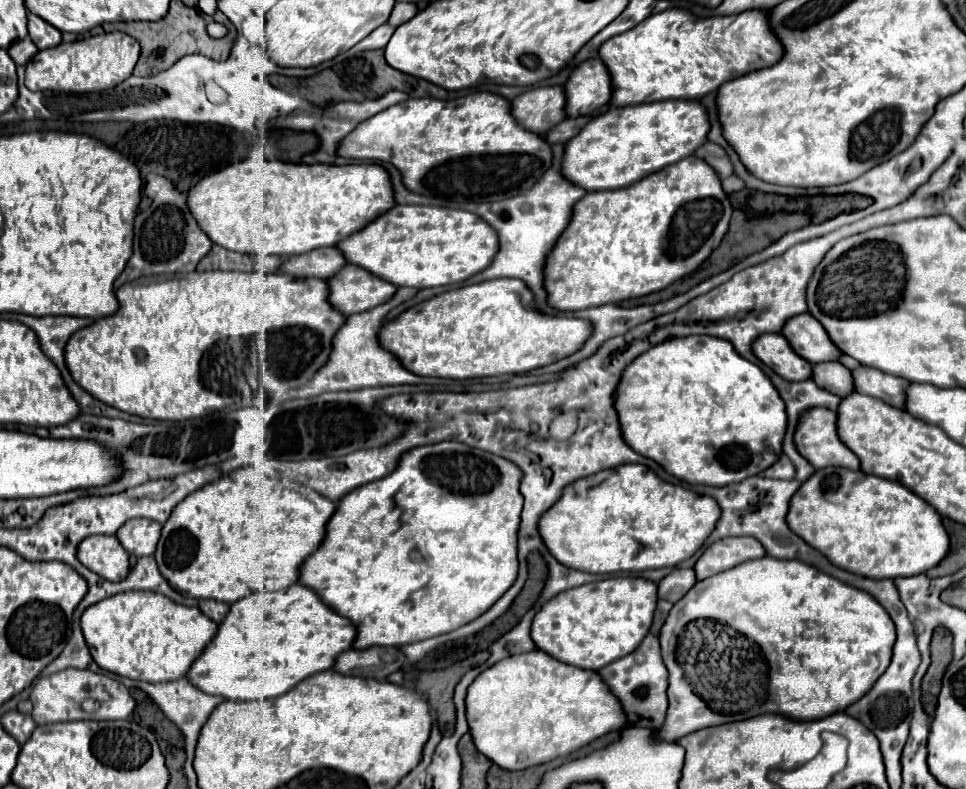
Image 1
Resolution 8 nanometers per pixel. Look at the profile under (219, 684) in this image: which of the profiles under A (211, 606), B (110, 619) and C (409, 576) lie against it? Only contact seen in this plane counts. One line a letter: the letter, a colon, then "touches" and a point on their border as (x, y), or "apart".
A: touches (225, 614)
B: touches (202, 650)
C: touches (332, 609)

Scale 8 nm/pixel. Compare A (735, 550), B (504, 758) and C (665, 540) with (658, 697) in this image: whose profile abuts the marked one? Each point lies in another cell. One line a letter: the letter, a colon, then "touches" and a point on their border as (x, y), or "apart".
A: apart
B: touches (614, 695)
C: apart

